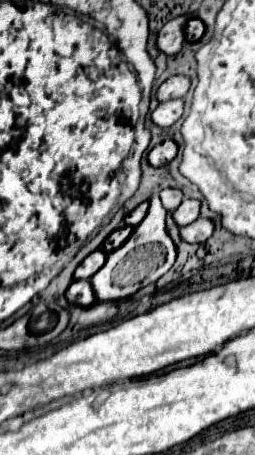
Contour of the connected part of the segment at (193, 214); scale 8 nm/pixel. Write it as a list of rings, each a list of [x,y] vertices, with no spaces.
[[[183,198],[181,206],[173,212],[173,218],[179,226],[187,226],[193,220],[199,218],[199,210],[201,210],[201,202],[193,200],[193,198]]]

